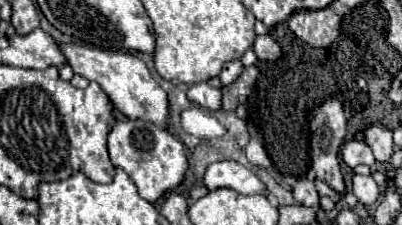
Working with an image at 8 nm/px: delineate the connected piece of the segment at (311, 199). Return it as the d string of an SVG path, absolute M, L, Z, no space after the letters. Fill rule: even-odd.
M304 178L298 186L294 186L294 198L296 198L296 202L300 202L302 206L318 206L318 200L320 200L320 196L318 196L318 192L316 192L316 188L314 188L314 182L312 180L308 180L308 178Z

